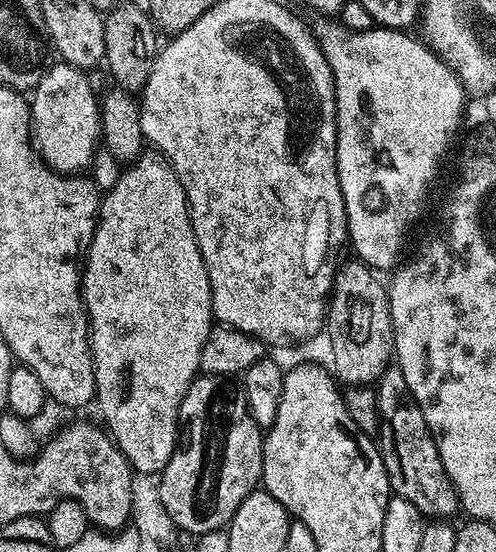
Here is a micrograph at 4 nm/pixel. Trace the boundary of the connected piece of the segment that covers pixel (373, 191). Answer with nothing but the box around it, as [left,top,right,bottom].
[313,19,465,271]

